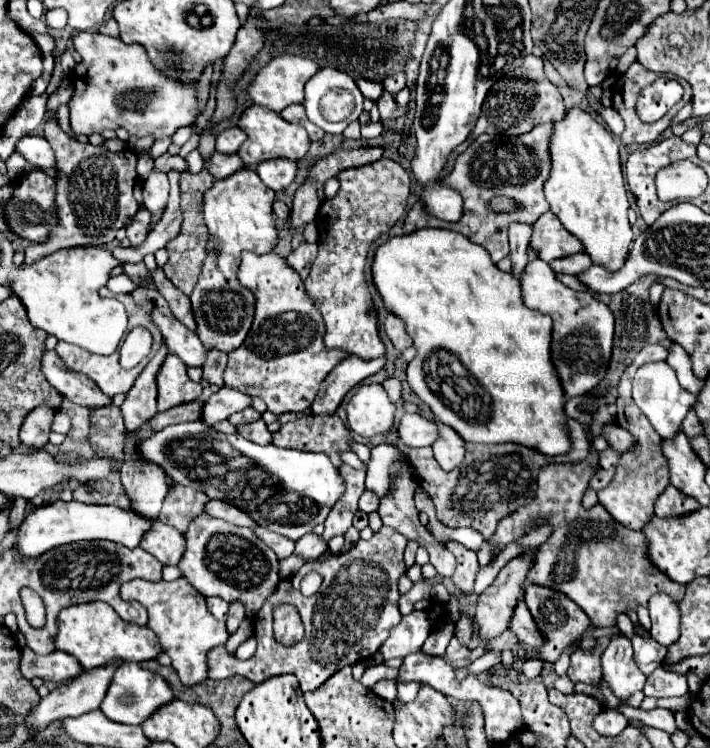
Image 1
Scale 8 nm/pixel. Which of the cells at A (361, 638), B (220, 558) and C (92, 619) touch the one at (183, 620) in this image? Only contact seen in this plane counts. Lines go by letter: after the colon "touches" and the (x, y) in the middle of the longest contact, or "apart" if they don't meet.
A: touches (206, 657)
B: touches (194, 587)
C: touches (157, 637)

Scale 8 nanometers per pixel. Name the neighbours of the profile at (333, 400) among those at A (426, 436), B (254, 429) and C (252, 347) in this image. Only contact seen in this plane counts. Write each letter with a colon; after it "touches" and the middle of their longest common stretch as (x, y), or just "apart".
A: apart
B: apart
C: touches (324, 379)

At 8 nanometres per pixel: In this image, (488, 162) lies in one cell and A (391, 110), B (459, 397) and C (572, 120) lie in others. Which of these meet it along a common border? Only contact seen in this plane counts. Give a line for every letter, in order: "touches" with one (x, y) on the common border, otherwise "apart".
A: apart
B: touches (457, 233)
C: touches (550, 169)

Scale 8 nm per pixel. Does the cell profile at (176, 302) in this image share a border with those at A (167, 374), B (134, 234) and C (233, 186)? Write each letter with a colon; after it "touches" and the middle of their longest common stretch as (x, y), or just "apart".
A: apart
B: apart
C: touches (192, 313)

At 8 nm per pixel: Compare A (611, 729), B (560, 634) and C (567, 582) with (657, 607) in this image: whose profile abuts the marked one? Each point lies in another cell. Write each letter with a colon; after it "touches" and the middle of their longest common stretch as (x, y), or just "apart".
A: apart
B: apart
C: touches (664, 594)

